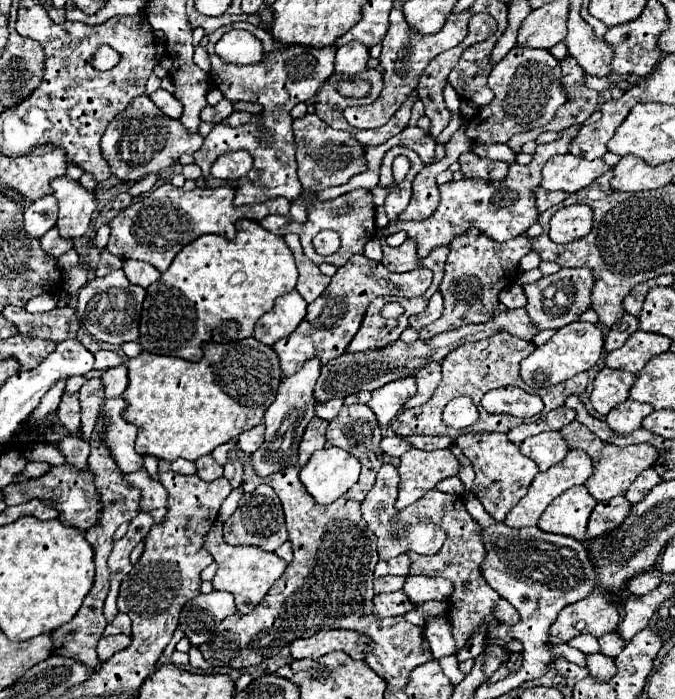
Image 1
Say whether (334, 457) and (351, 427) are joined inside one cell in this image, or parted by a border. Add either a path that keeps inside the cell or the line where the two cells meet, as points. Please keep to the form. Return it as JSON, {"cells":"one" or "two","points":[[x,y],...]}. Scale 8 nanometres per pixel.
{"cells":"two","points":[[327,445],[338,446],[338,448],[347,449],[347,451],[350,454],[353,454],[360,461],[361,474],[359,480],[345,493],[345,495]]}

